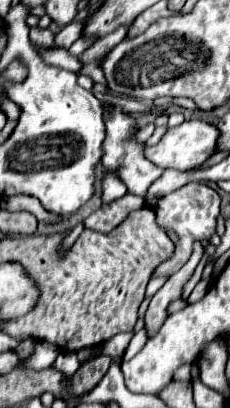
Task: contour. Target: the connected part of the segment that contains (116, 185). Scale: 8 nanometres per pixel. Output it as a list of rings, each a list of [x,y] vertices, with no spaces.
[[[106,171],[106,177],[102,181],[102,201],[112,203],[112,201],[116,201],[116,199],[120,199],[124,195],[126,195],[124,183],[118,177],[114,177],[114,173]]]

